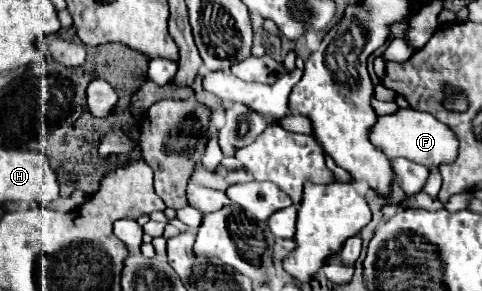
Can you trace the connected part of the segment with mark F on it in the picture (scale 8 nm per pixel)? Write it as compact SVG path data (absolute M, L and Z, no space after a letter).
M398 109L392 115L380 117L370 131L370 141L378 149L382 149L390 159L404 157L428 169L440 167L442 163L452 163L458 155L458 139L454 131L448 125L434 119L434 115L416 109Z

